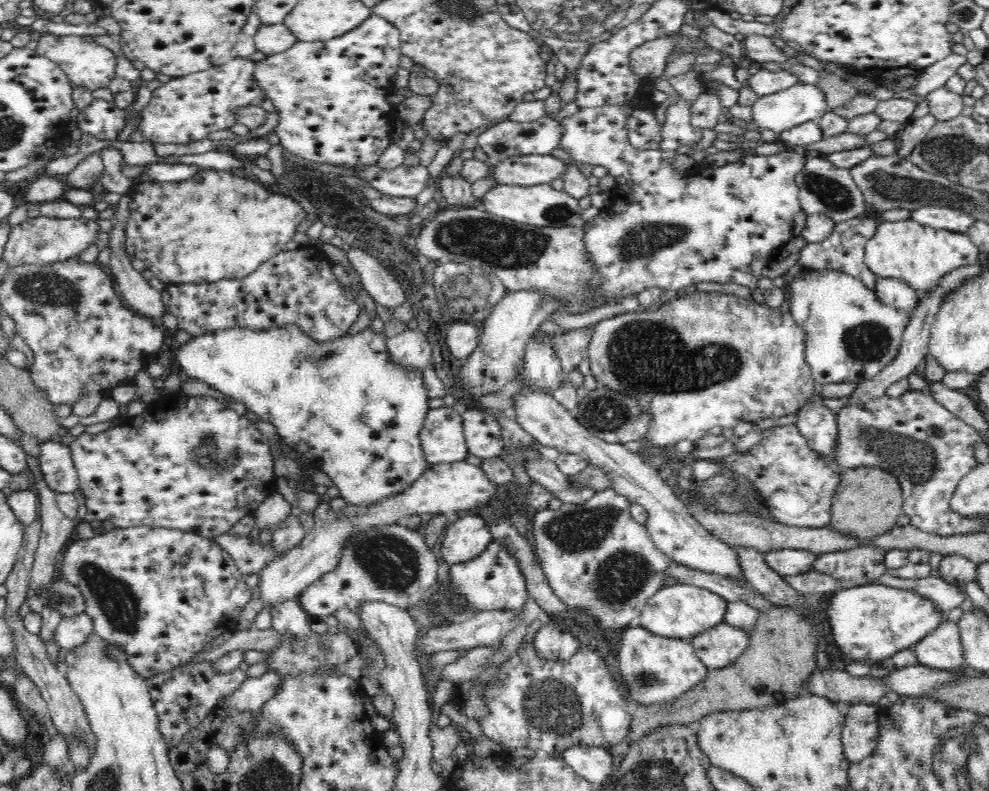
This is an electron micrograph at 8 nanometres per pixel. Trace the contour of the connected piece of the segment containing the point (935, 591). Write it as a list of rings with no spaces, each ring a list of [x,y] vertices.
[[[886,572],[879,579],[873,580],[871,584],[883,584],[892,588],[917,592],[934,602],[937,610],[946,613],[952,608],[960,606],[968,597],[966,593],[960,591],[958,586],[954,586],[943,578],[932,575],[926,578],[909,579],[898,578]]]

